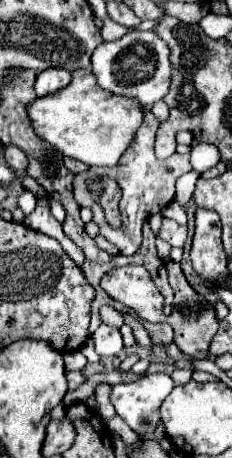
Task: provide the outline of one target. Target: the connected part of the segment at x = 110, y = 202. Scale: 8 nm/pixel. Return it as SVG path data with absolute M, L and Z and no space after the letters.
M104 179L104 193L102 193L102 199L100 199L100 205L102 209L106 211L106 217L108 221L113 223L112 225L118 227L120 225L120 212L119 212L119 200L120 200L120 187L116 181L112 179Z

